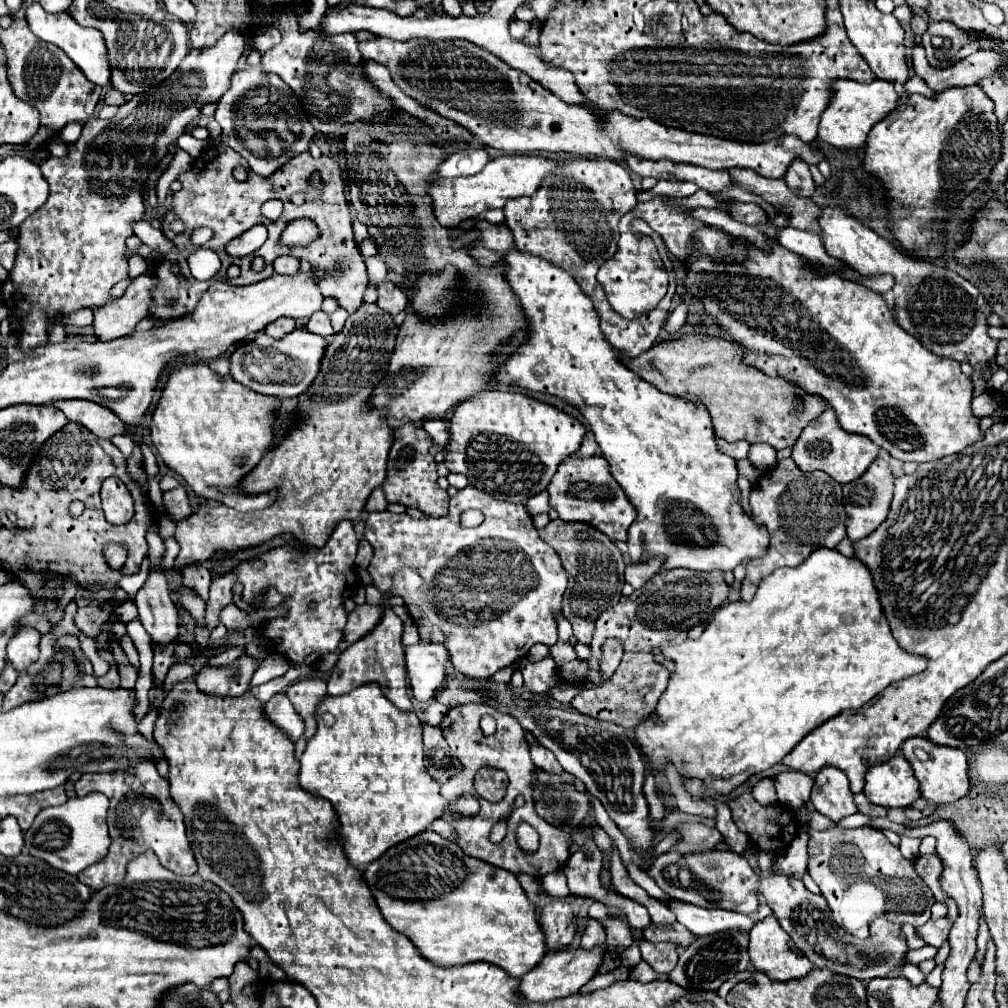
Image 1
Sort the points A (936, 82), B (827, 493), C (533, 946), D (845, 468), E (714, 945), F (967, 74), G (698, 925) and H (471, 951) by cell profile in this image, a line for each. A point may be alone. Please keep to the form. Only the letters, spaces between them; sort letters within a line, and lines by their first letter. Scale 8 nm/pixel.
A F
B
C H
D
E
G

